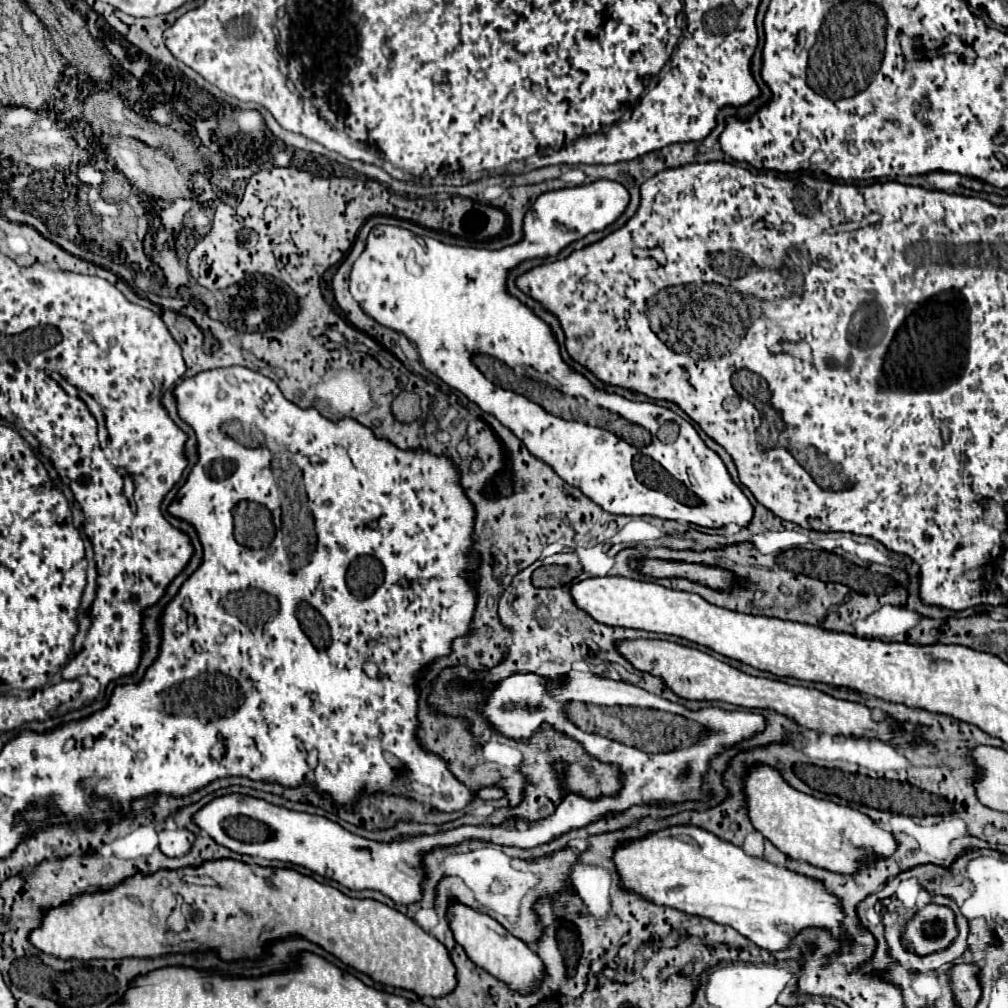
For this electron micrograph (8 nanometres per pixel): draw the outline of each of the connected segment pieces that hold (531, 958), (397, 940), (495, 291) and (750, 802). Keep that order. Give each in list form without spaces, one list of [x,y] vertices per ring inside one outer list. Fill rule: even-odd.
[[[457,898],[449,900],[447,916],[449,916],[449,928],[453,932],[455,942],[461,944],[465,954],[475,964],[485,968],[489,974],[503,980],[511,988],[519,988],[521,992],[529,992],[531,988],[535,988],[537,982],[543,980],[543,962],[539,960],[539,956],[533,954],[533,950],[529,948],[527,942],[513,936],[495,918],[469,908],[467,904],[459,902]]]
[[[221,858],[221,860],[205,860],[201,866],[185,866],[179,870],[157,870],[153,874],[135,872],[127,876],[111,890],[83,892],[73,896],[69,902],[59,906],[43,908],[41,924],[29,932],[29,942],[45,954],[53,954],[59,958],[123,958],[123,956],[161,956],[171,952],[193,952],[215,948],[223,960],[239,960],[239,958],[257,958],[261,956],[261,946],[265,940],[279,938],[285,934],[301,934],[307,940],[319,944],[351,968],[367,974],[375,982],[405,988],[415,992],[417,996],[445,996],[455,988],[455,968],[451,968],[451,960],[447,950],[439,940],[431,934],[423,932],[409,916],[389,908],[377,900],[359,900],[349,898],[333,886],[325,886],[315,882],[311,876],[303,876],[291,868],[263,868],[251,866],[245,862]],[[183,874],[209,876],[217,882],[217,886],[193,886],[181,884]],[[175,894],[181,894],[181,914],[185,918],[185,930],[175,932],[169,928],[167,920],[175,908]]]
[[[595,180],[591,184],[575,186],[575,188],[559,188],[551,192],[543,192],[535,204],[527,210],[523,218],[523,238],[517,244],[505,246],[501,250],[487,250],[487,248],[463,248],[463,246],[451,246],[443,244],[435,238],[419,238],[411,234],[409,230],[401,226],[389,226],[381,224],[375,226],[369,232],[367,246],[361,252],[361,256],[355,260],[349,284],[353,298],[361,304],[361,308],[379,324],[393,328],[399,334],[405,334],[409,340],[413,340],[419,346],[421,362],[423,366],[439,376],[445,384],[451,388],[463,392],[471,402],[475,402],[483,412],[495,416],[503,426],[507,426],[523,444],[525,448],[539,458],[541,462],[549,464],[559,478],[563,478],[569,486],[579,488],[587,498],[591,498],[595,504],[599,504],[605,512],[611,514],[627,514],[627,516],[659,516],[667,520],[679,520],[689,522],[697,526],[709,526],[719,528],[731,522],[737,522],[739,526],[747,526],[753,516],[753,506],[749,504],[747,496],[741,492],[741,488],[731,480],[725,464],[721,458],[709,450],[703,440],[699,438],[697,430],[683,418],[679,418],[675,412],[647,402],[631,402],[617,394],[607,394],[605,390],[595,390],[589,380],[585,380],[581,374],[571,372],[571,368],[561,360],[559,356],[559,344],[555,342],[549,326],[541,322],[527,306],[523,306],[517,298],[509,296],[505,290],[505,278],[509,268],[517,266],[519,262],[527,258],[537,256],[549,256],[557,254],[563,246],[569,242],[595,232],[603,230],[607,224],[615,222],[617,216],[627,208],[629,204],[629,192],[613,180]],[[473,354],[489,354],[493,358],[503,360],[513,370],[525,370],[531,378],[563,392],[571,394],[579,400],[579,404],[589,404],[589,398],[593,404],[619,414],[621,418],[643,426],[651,432],[651,444],[643,448],[629,446],[625,440],[619,440],[619,436],[607,436],[604,429],[591,426],[587,422],[575,422],[575,420],[563,420],[553,414],[549,414],[543,406],[531,402],[529,398],[515,394],[511,390],[503,390],[495,386],[491,380],[485,378],[485,374],[473,364]],[[647,460],[655,460],[661,468],[667,468],[667,474],[677,480],[677,484],[663,484],[663,474],[645,472],[649,466]]]
[[[755,764],[745,772],[743,794],[753,828],[795,860],[805,860],[831,872],[853,874],[865,854],[889,856],[895,852],[895,838],[877,828],[865,814],[795,790],[777,768],[767,764]]]

